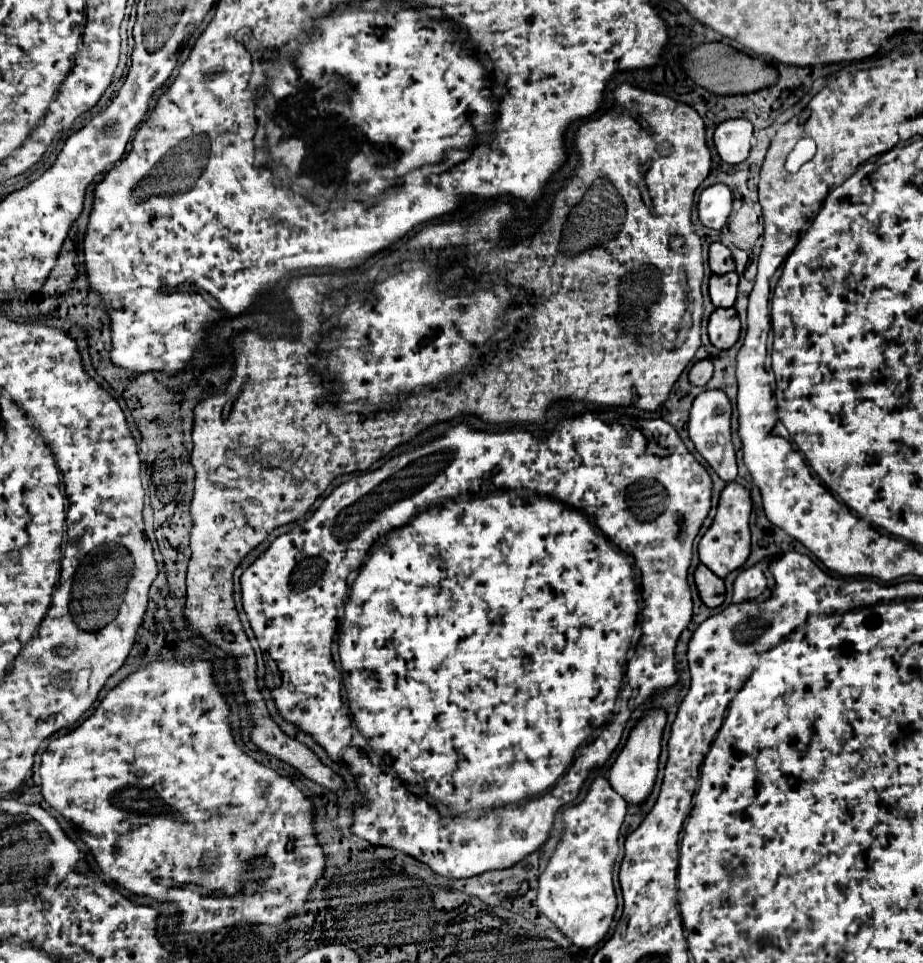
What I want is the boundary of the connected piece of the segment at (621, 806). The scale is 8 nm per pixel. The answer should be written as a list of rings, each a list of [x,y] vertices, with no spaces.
[[[597,777],[587,797],[563,813],[565,833],[557,845],[547,869],[539,877],[537,907],[547,915],[577,947],[593,947],[607,935],[617,897],[613,889],[613,865],[619,853],[619,829],[627,803],[619,797],[607,779]]]

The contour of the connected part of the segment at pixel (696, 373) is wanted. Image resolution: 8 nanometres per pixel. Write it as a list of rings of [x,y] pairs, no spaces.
[[[703,359],[703,361],[697,361],[691,371],[689,371],[689,381],[691,385],[705,385],[709,379],[713,377],[713,363],[709,359]]]

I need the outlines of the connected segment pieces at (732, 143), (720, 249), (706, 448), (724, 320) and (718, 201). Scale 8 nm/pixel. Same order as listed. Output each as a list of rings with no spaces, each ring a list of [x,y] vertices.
[[[727,119],[721,125],[717,125],[713,143],[719,157],[725,163],[737,165],[747,159],[751,149],[751,137],[753,125],[747,119]]]
[[[711,243],[711,247],[709,247],[709,267],[717,275],[735,271],[735,261],[733,261],[729,247],[725,247],[723,243]]]
[[[709,389],[695,397],[691,417],[689,417],[689,437],[697,451],[707,459],[707,463],[717,471],[723,481],[733,481],[737,477],[735,449],[731,443],[731,401],[721,389]]]
[[[735,307],[715,309],[709,319],[709,339],[717,349],[729,349],[737,343],[741,333],[741,323]]]
[[[715,183],[703,189],[697,203],[699,221],[709,229],[721,229],[729,219],[731,203],[733,203],[733,195],[727,185]]]

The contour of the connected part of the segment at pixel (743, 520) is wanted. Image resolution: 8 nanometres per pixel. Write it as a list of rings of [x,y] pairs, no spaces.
[[[729,483],[723,489],[713,525],[709,527],[709,531],[703,535],[703,539],[699,543],[699,559],[715,575],[725,577],[727,573],[739,569],[747,561],[747,557],[751,553],[751,531],[749,531],[751,509],[753,509],[753,501],[751,501],[749,489],[745,489],[739,483]]]

